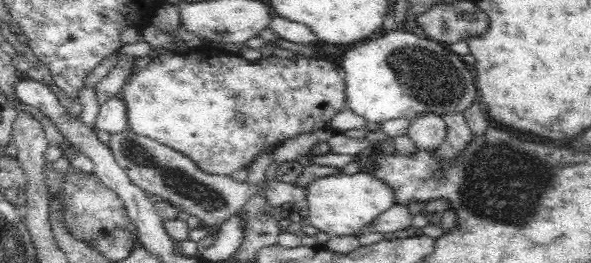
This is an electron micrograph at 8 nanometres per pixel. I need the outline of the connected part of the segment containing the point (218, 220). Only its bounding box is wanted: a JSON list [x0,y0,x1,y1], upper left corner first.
[108,129,307,229]

